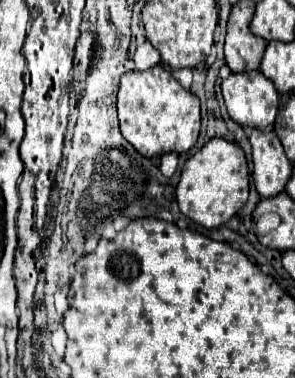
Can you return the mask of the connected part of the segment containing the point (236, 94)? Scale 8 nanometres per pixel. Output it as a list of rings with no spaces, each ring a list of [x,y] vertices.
[[[260,70],[232,72],[222,80],[222,96],[228,114],[238,124],[266,128],[278,112],[278,90]]]

